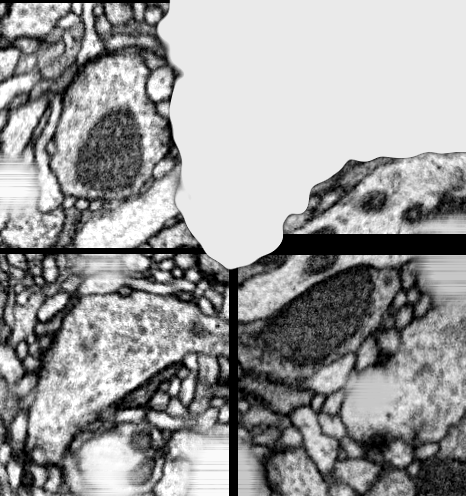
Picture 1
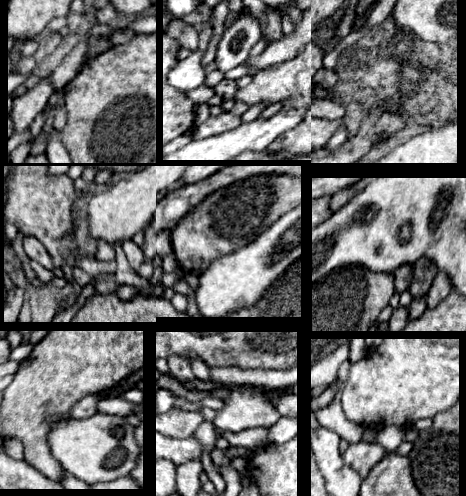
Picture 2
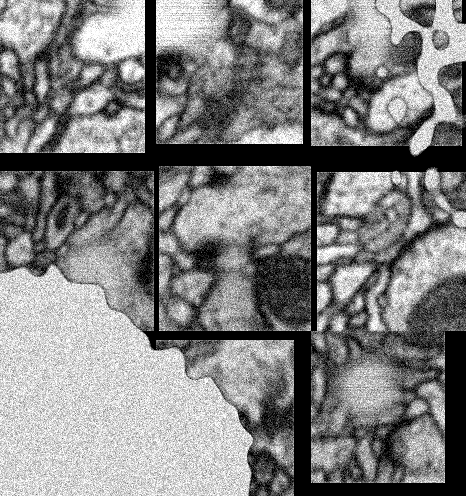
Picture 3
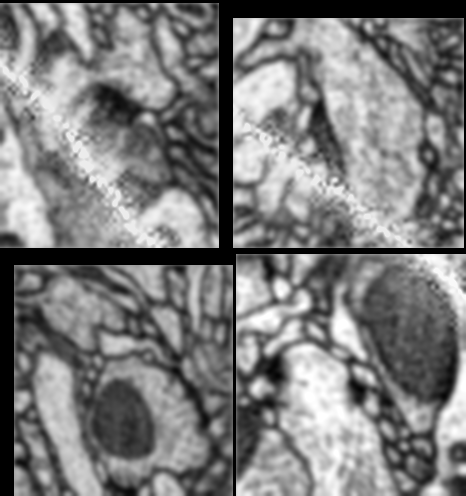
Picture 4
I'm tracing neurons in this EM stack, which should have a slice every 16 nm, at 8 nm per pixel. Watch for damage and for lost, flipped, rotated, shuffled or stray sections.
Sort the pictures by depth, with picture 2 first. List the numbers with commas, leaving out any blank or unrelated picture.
2, 4, 3, 1

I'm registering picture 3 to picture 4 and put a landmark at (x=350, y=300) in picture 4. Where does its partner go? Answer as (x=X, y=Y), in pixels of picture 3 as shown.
(x=426, y=356)

